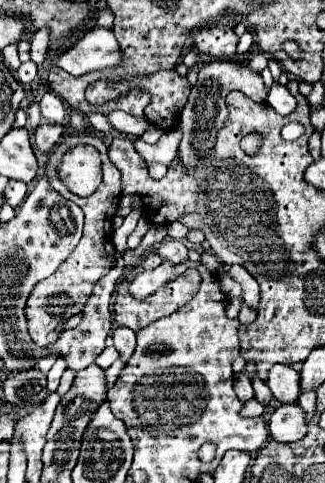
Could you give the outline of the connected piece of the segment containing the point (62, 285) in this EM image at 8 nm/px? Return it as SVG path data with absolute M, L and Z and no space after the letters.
M71 136L67 140L63 140L55 152L51 154L45 174L53 180L57 176L57 166L61 164L63 154L77 146L77 144L91 144L101 152L101 160L103 160L103 184L99 186L99 190L95 190L91 196L87 198L79 198L73 196L73 202L83 210L85 214L85 230L83 230L83 238L81 242L75 246L75 250L69 254L69 258L57 268L57 272L45 280L41 280L25 306L25 314L27 314L27 324L29 324L29 334L33 338L33 342L37 342L39 346L47 346L51 342L55 342L59 338L59 324L69 320L73 314L79 314L85 304L87 298L91 296L95 284L113 268L115 264L115 246L113 246L113 228L111 228L111 218L115 216L117 208L119 208L119 200L121 200L121 174L119 170L113 166L113 162L109 160L107 154L107 146L93 136Z

